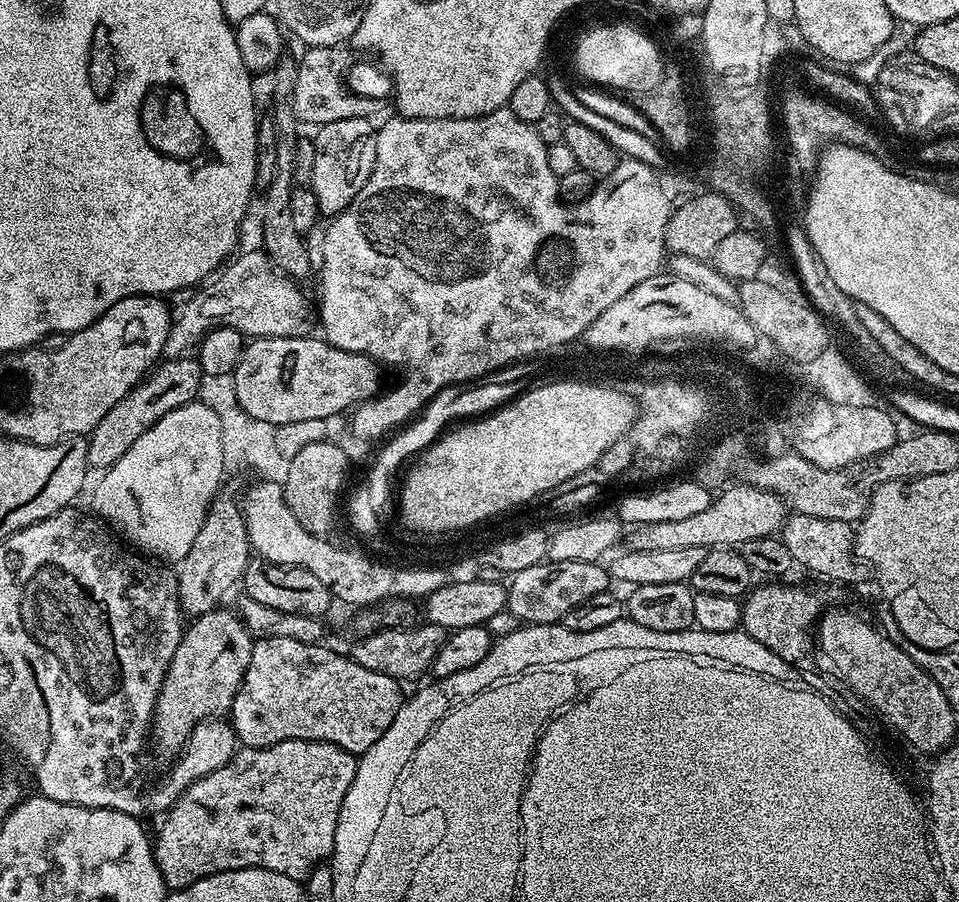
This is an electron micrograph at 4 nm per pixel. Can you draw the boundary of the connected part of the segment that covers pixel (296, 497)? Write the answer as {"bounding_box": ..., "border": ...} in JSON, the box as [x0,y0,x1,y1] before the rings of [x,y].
{"bounding_box":[282,440,348,538],"border":[[[323,440],[303,447],[300,453],[291,457],[288,477],[282,480],[284,497],[298,522],[313,536],[321,538],[336,524],[336,507],[342,504],[340,491],[348,480],[348,456],[339,448],[339,443]]]}

